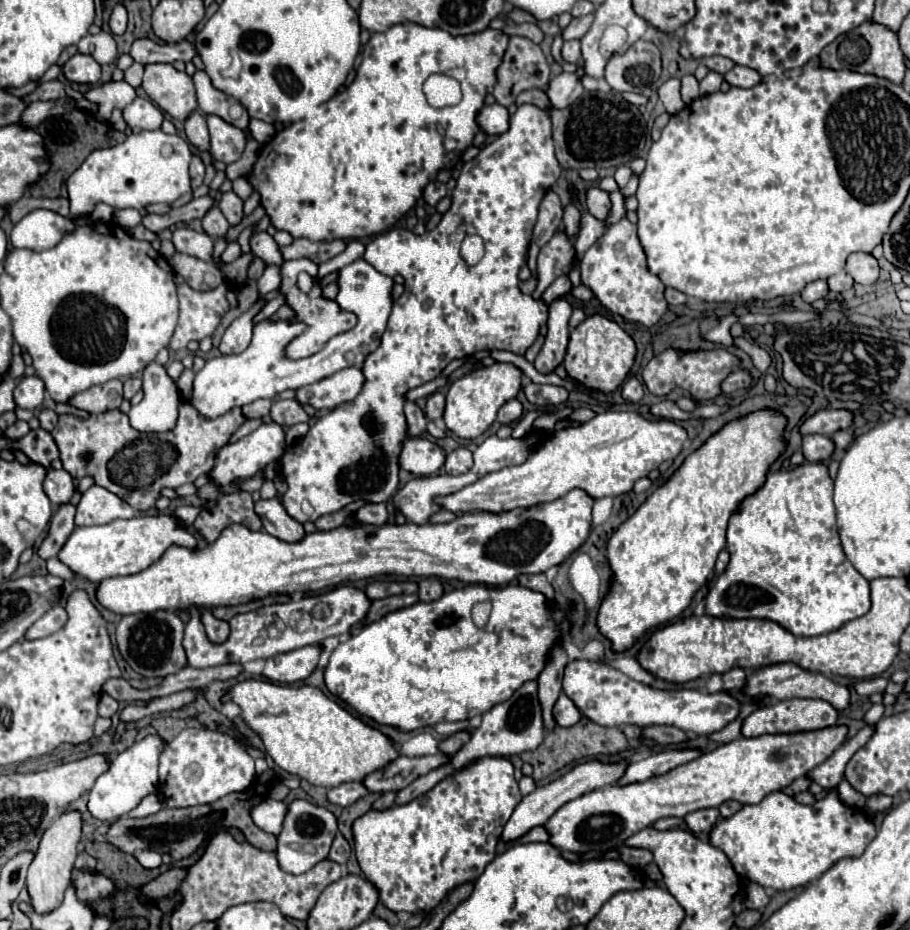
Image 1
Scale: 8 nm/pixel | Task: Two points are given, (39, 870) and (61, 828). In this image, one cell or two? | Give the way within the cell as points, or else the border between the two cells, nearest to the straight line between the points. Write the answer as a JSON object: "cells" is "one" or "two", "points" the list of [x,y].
{"cells":"one","points":[[56,851]]}

